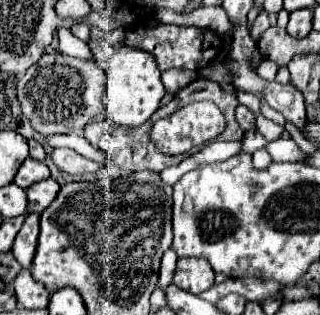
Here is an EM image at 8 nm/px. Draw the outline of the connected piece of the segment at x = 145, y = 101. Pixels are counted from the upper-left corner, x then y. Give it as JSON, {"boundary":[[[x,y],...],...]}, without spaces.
{"boundary":[[[122,26],[110,34],[114,54],[106,66],[106,90],[102,104],[106,110],[106,118],[110,118],[112,122],[122,126],[138,126],[156,112],[162,96],[166,94],[166,88],[160,82],[160,70],[154,56],[142,52],[140,48],[126,48],[126,44],[122,44],[124,38],[125,30]]]}

